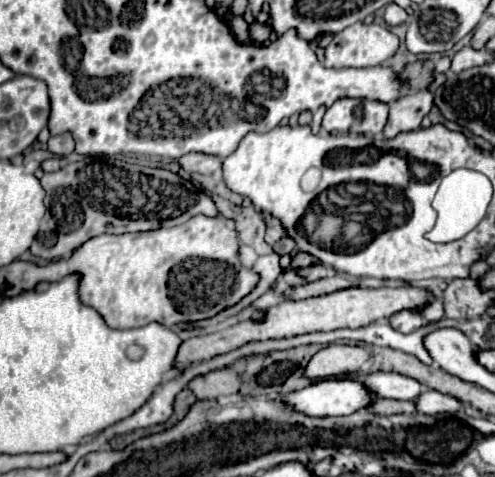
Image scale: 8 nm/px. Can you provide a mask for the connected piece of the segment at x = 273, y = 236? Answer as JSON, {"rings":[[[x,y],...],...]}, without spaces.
{"rings":[[[270,218],[268,220],[268,228],[266,228],[266,242],[274,244],[284,236],[286,236],[286,230],[284,230],[284,226],[280,226],[280,220],[278,218]]]}

